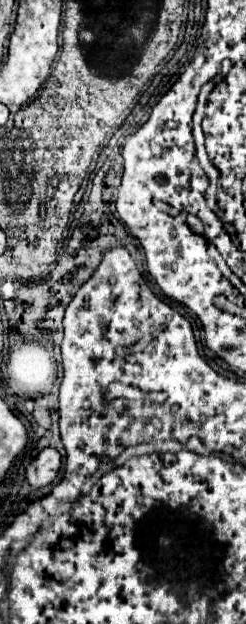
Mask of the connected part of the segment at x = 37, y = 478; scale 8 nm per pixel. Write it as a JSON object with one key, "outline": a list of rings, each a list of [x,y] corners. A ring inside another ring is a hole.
{"outline":[[[45,448],[37,454],[37,458],[27,466],[27,482],[33,488],[49,486],[61,468],[61,456],[55,448]]]}

